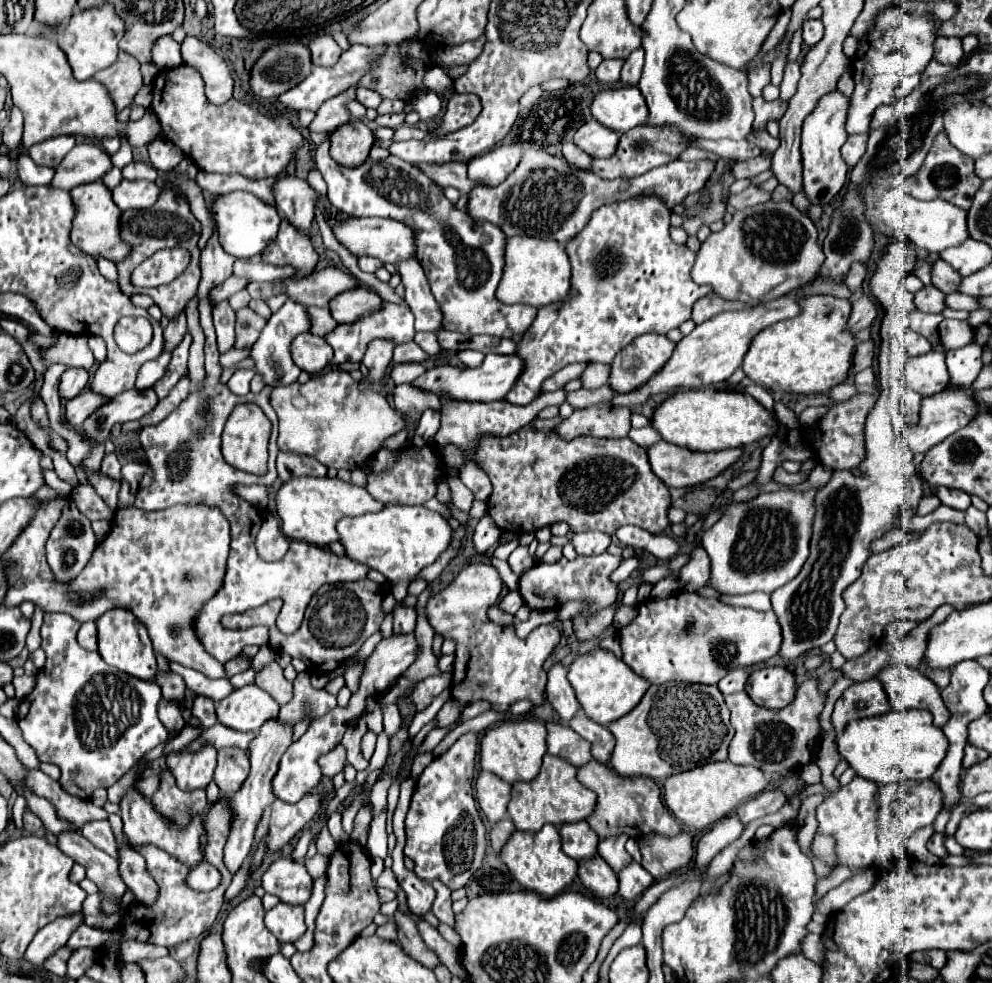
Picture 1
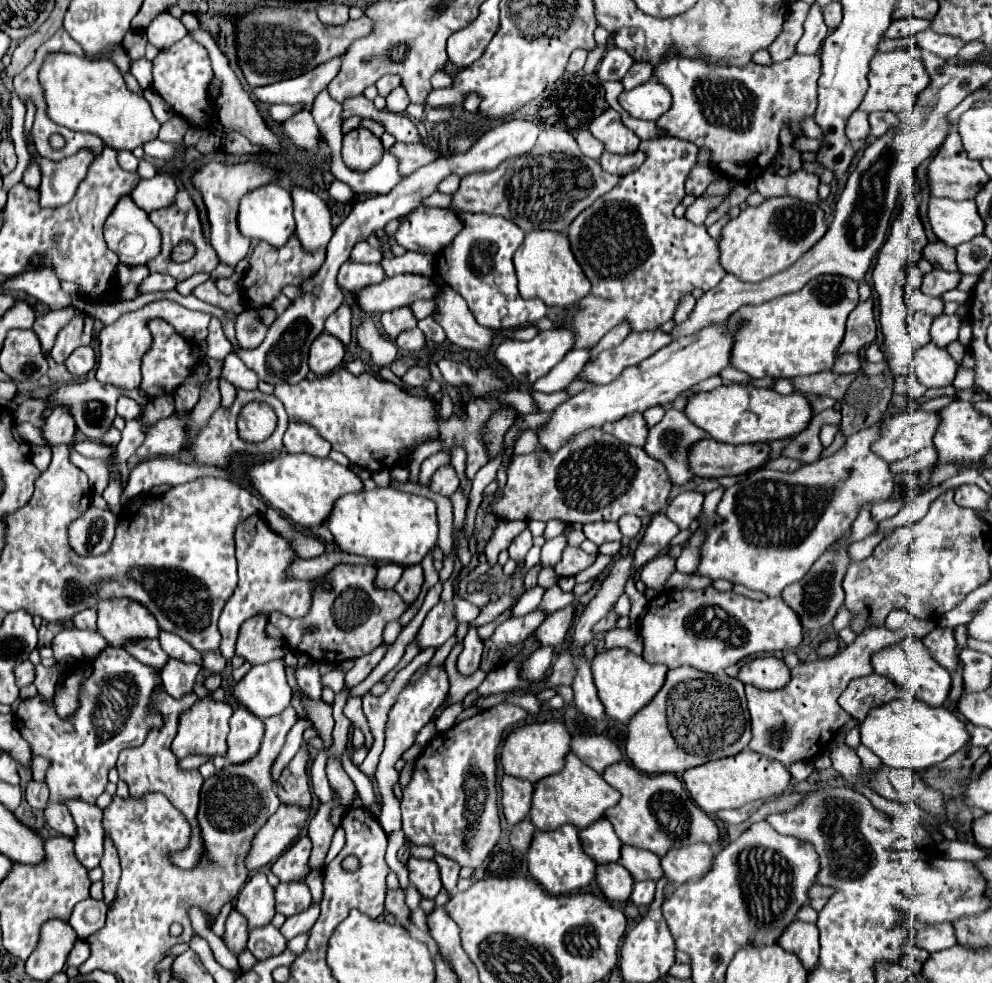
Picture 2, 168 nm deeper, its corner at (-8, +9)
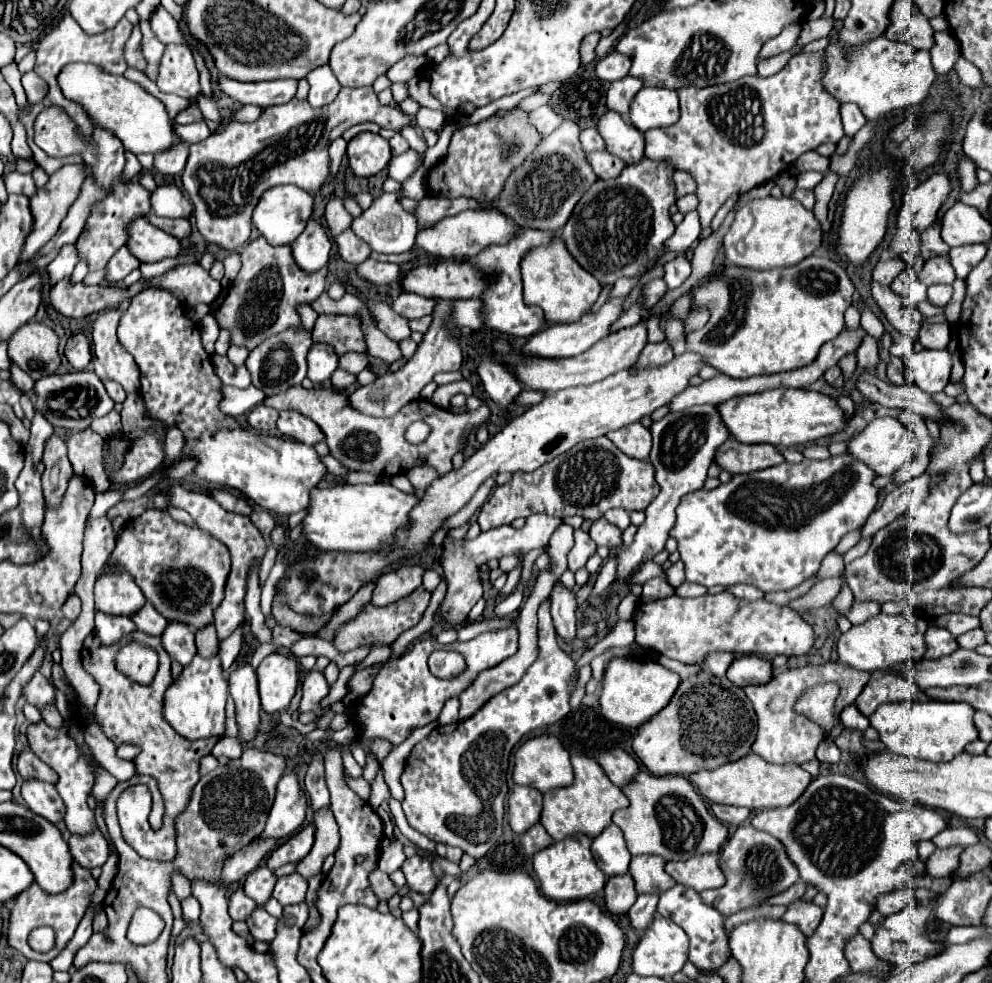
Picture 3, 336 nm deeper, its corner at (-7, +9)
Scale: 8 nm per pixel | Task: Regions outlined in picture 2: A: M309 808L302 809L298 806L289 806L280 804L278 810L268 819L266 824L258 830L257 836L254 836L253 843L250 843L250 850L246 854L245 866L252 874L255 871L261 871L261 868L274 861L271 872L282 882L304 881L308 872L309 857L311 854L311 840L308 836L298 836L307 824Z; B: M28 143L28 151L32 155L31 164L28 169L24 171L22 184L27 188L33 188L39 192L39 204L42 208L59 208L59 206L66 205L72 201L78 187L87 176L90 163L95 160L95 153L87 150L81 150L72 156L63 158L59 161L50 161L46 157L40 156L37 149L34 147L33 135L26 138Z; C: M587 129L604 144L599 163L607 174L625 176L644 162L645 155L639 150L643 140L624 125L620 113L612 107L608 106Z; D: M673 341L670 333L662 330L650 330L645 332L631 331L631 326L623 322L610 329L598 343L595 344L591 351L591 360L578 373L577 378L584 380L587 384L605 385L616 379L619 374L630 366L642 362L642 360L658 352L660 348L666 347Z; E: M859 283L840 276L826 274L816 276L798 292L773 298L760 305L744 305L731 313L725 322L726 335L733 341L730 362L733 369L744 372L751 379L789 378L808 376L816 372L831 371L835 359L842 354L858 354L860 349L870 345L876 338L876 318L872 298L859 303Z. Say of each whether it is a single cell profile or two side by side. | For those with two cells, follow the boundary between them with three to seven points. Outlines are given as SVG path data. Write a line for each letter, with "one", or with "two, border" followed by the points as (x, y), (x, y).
A: two, border (299, 836), (286, 849), (275, 861)
B: two, border (32, 159), (40, 171), (40, 182), (37, 191)
C: two, border (638, 150), (628, 154), (605, 151)
D: two, border (631, 331), (620, 343), (603, 349), (591, 357)
E: two, border (859, 303), (847, 316), (843, 338), (835, 351), (836, 357)

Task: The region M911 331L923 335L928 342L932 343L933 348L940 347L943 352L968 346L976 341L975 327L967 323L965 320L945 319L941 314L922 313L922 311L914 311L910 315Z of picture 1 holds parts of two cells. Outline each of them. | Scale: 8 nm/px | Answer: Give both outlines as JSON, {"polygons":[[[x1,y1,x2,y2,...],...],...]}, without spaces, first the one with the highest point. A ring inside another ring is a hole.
{"polygons":[[[914,311,910,315,911,331,923,335,928,342,932,343,933,348,940,347,939,342,939,322,945,318,941,314,922,313,922,311]],[[944,319,939,322,938,329,943,352,968,346,976,341,975,327,966,320]]]}

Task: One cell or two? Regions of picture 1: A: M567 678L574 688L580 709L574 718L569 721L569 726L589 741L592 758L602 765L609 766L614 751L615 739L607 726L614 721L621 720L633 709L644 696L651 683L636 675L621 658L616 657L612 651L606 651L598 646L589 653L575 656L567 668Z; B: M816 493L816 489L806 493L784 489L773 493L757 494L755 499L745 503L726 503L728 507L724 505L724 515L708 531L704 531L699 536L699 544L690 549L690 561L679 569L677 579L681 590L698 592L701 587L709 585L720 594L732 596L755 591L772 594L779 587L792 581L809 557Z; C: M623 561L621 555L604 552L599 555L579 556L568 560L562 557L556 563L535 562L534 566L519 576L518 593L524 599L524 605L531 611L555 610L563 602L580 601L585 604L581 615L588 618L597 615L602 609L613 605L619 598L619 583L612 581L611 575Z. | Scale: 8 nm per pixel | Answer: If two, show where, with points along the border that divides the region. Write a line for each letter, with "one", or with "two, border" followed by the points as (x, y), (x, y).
A: two, border (580, 708), (592, 720), (606, 726)
B: two, border (699, 543), (710, 559), (709, 584)
C: one

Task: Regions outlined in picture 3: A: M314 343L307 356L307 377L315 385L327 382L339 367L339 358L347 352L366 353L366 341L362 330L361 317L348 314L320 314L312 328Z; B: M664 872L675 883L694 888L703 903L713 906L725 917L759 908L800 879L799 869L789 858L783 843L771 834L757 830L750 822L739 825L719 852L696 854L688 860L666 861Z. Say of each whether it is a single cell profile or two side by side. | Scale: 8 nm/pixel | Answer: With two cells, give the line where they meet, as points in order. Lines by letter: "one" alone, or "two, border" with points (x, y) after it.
A: two, border (314, 343), (327, 343), (339, 356)
B: two, border (719, 852), (718, 866), (724, 876), (724, 882), (719, 887), (702, 889), (698, 892)

